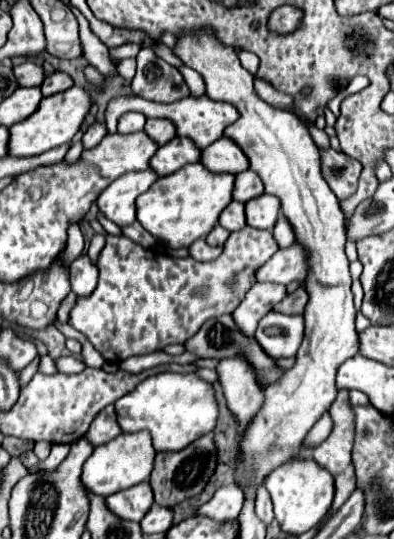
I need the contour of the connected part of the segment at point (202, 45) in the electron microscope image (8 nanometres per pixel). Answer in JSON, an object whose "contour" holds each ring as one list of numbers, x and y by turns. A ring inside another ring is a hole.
{"contour":[[203,29,179,37,173,53,185,59,183,63,187,67,203,75,207,95,211,99,229,101,237,107,239,119,225,129,225,137,233,139,241,147,249,159,249,169,261,177,265,193,281,199,281,213,293,227,295,239,301,239,301,247,305,247,305,253,309,255,309,275,305,279,309,303,303,313,305,339,297,351,297,363,277,383,265,389,265,403,245,427,239,439,239,453,235,457,235,483,243,491,249,483,259,489,263,479,273,469,299,451,309,429,321,419,323,413,329,411,337,397,337,367,341,367,345,359,359,353,355,329,357,309,351,293,353,279,345,255,345,215,321,175,319,149,309,129,297,115,259,99,253,87,255,77,243,69,233,47,219,43,213,31]]}

